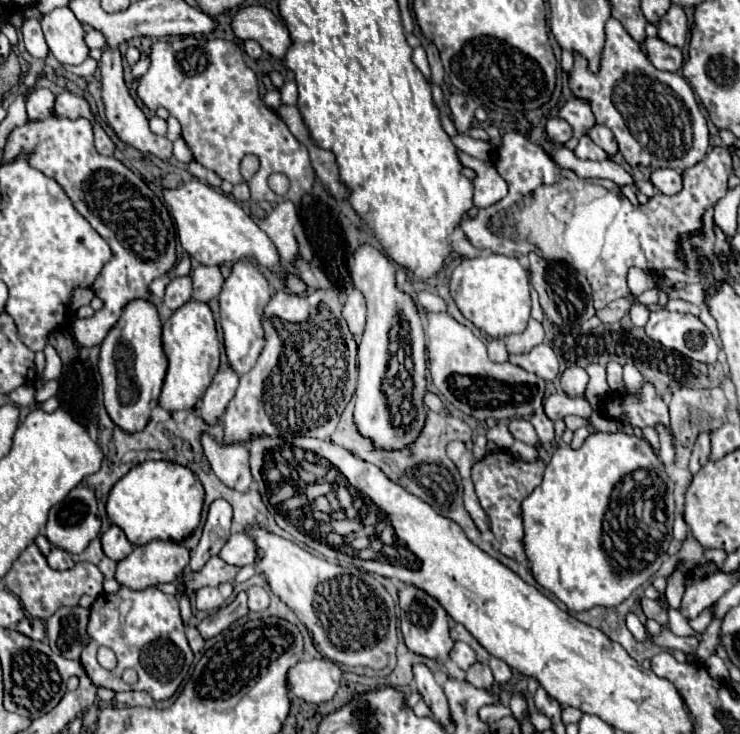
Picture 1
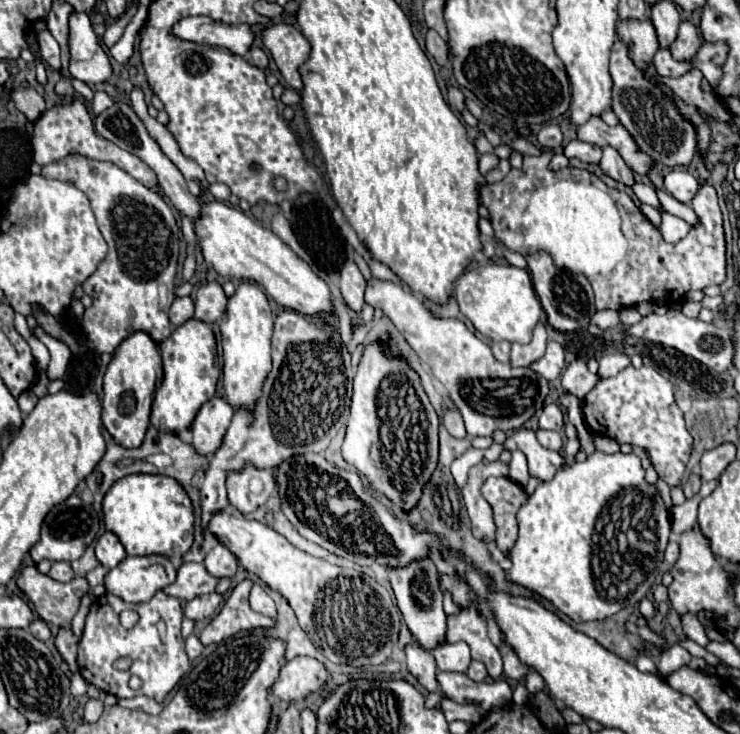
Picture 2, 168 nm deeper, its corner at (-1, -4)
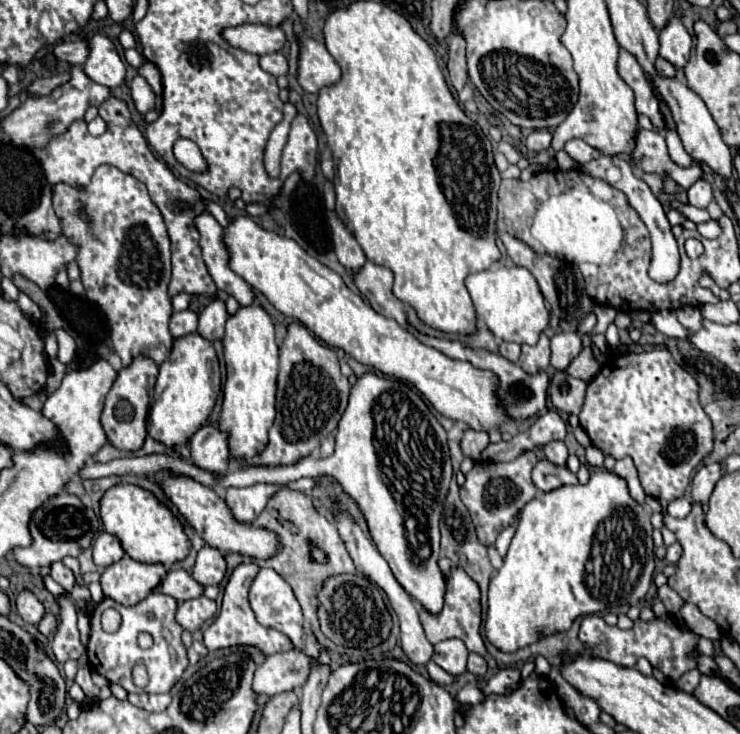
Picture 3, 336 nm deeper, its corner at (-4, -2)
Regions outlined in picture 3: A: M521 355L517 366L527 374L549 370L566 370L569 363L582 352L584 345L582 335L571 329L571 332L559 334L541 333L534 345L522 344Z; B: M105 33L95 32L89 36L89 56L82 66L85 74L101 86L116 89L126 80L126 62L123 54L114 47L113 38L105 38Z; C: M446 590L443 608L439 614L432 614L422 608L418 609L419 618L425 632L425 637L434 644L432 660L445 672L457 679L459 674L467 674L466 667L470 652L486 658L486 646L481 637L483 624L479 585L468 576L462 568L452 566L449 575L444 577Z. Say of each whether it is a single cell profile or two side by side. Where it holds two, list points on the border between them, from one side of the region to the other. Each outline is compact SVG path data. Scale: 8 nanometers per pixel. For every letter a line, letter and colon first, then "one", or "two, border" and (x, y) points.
A: two, border (550, 336), (549, 366), (551, 369)
B: one
C: two, border (434, 644), (448, 638), (458, 638), (469, 652)

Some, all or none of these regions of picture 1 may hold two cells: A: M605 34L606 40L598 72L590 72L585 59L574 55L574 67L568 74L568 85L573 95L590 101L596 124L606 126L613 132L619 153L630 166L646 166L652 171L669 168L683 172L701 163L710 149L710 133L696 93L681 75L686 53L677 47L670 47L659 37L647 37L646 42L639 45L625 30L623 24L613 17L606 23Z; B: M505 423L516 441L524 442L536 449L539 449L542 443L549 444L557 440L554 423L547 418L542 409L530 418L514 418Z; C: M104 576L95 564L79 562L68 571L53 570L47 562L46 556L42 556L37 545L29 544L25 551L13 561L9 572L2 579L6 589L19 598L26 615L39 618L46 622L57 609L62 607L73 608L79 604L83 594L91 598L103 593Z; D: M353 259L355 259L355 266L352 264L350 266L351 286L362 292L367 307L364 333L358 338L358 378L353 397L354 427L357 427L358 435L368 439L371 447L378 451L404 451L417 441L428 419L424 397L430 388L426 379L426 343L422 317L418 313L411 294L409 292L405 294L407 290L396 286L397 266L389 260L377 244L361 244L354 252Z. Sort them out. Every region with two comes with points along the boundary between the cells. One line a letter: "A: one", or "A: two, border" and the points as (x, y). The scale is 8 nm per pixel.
A: two, border (642, 45), (643, 52), (655, 67), (665, 71), (680, 72)
B: two, border (529, 418), (533, 430), (541, 443)
C: one
D: one

